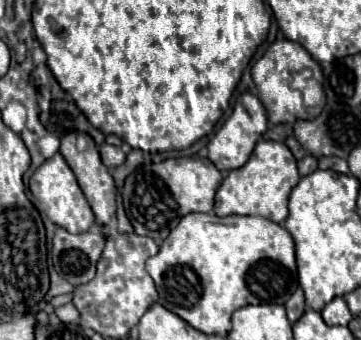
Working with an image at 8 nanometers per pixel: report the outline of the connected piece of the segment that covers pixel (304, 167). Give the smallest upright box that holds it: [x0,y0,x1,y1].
[297,154,317,176]

